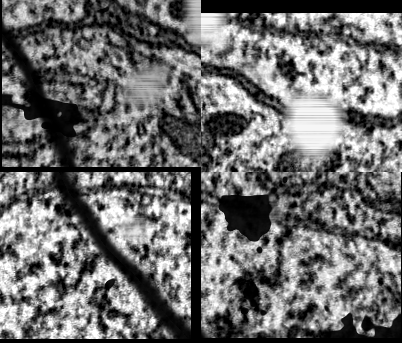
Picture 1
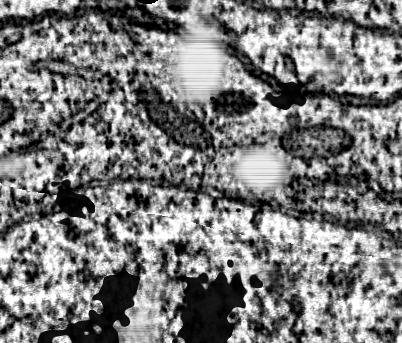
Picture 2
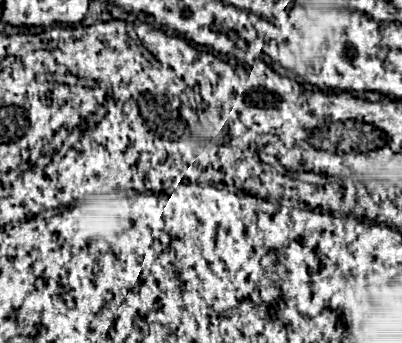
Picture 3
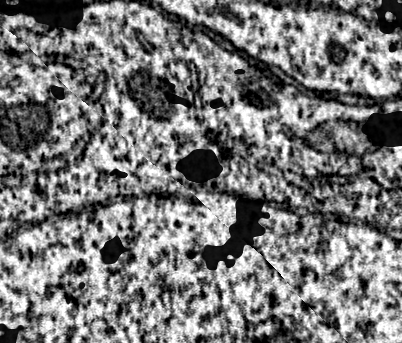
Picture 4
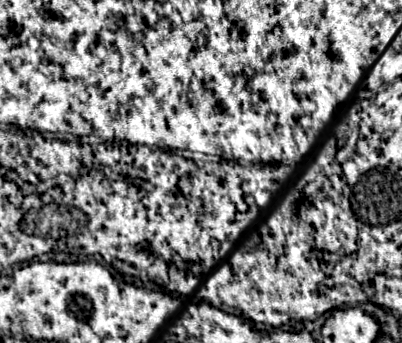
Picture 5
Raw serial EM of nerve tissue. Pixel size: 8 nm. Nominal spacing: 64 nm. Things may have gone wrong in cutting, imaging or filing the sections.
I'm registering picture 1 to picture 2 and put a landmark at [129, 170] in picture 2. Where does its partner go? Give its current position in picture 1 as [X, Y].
[117, 178]

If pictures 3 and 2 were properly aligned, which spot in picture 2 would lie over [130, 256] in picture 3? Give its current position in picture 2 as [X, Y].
[148, 250]

